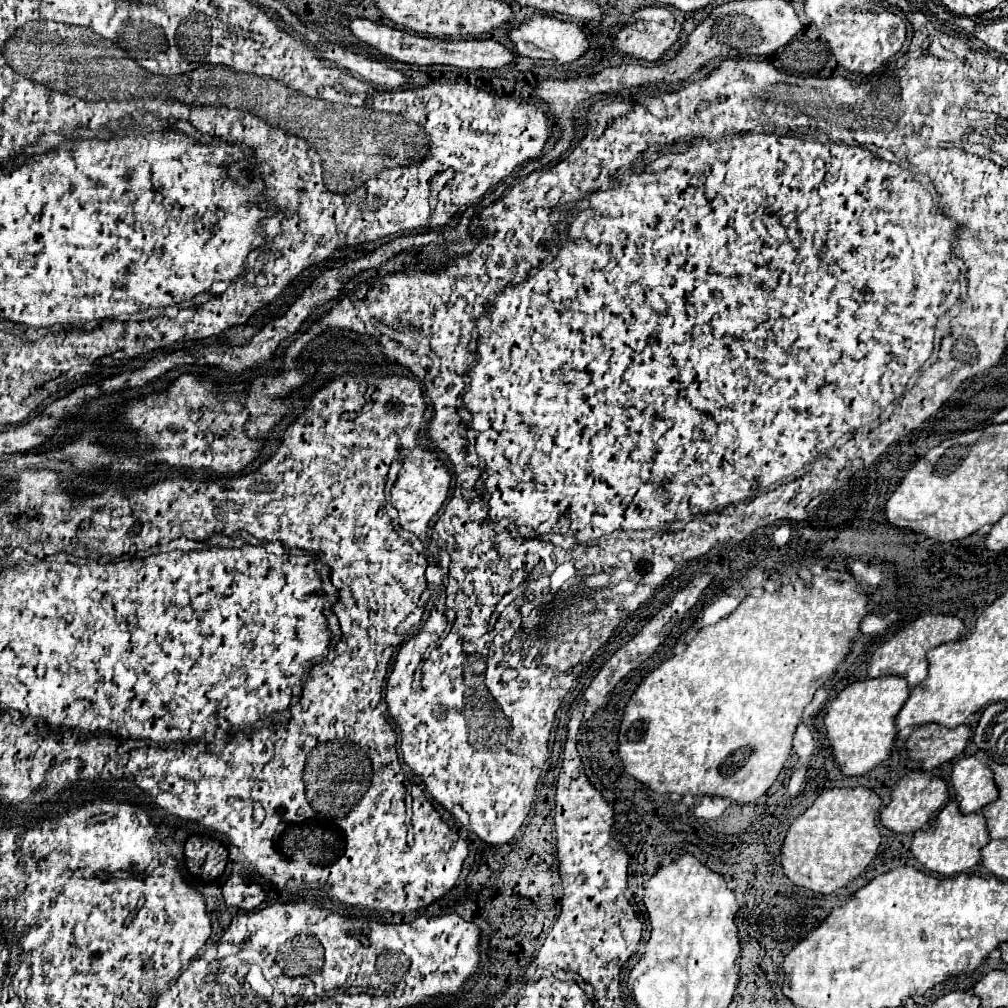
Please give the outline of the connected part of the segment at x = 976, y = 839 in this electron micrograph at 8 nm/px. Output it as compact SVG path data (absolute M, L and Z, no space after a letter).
M950 801L936 817L934 825L930 825L928 831L916 831L914 841L912 841L912 855L916 857L918 863L922 863L928 871L940 873L944 877L954 877L958 873L964 873L972 869L980 861L980 851L982 847L990 841L988 829L986 829L986 819L982 813L972 813L964 815L958 809L956 801Z

